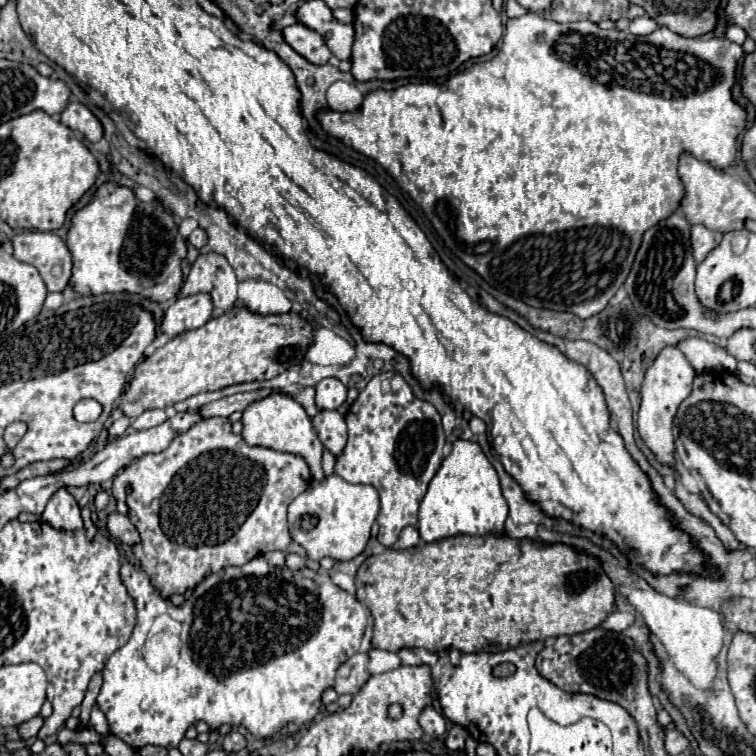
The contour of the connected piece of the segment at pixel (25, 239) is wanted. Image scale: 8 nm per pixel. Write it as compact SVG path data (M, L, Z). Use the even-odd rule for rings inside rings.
M20 232L12 238L14 258L38 268L48 292L62 292L72 276L72 256L54 232Z

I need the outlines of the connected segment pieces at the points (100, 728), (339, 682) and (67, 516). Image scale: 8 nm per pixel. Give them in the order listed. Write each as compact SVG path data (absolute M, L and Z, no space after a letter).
M94 706L94 710L92 710L92 714L90 714L90 726L92 726L98 734L102 734L102 736L110 736L110 734L112 734L106 716L104 716L102 710L98 710L96 706Z
M364 652L354 654L348 662L344 662L338 668L334 690L338 694L356 694L356 692L360 692L360 688L370 678L370 672L366 670L366 666L368 666L368 654L364 654Z
M60 488L52 494L52 498L48 500L48 504L42 512L42 520L58 530L82 528L80 506L66 488Z

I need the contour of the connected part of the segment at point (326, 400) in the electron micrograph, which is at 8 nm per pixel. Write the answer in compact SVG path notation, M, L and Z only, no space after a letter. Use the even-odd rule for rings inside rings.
M324 378L316 384L318 410L336 410L346 400L346 386L338 378Z

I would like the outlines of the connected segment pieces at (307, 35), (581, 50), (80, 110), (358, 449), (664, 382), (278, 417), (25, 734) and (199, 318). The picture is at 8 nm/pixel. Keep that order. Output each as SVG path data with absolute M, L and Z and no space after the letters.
M292 24L284 28L282 36L302 58L306 58L312 64L326 64L332 56L324 38L318 32L306 28L304 24Z
M528 12L520 18L512 18L506 22L502 46L494 56L494 60L476 62L470 68L450 76L444 82L446 90L436 90L436 84L430 82L406 84L396 90L374 90L364 96L362 106L358 110L354 112L324 110L324 112L316 112L316 120L330 136L338 138L348 148L378 162L396 180L396 184L422 208L422 212L432 222L432 226L436 228L444 244L450 248L450 252L456 258L460 258L466 266L470 266L474 272L478 272L490 286L534 308L572 312L580 318L590 318L602 312L608 300L624 284L632 268L634 256L640 248L642 234L650 226L658 224L660 220L676 212L684 196L684 186L676 172L680 152L688 150L698 160L710 162L714 168L720 170L732 166L736 156L736 136L746 126L746 110L742 110L732 100L732 92L730 92L734 84L736 64L738 58L742 56L744 56L742 46L726 38L710 38L710 40L684 38L664 26L660 26L648 36L634 36L622 30L604 30L588 20L574 24L560 24L554 20L546 20L538 12Z
M70 102L60 116L62 116L62 124L80 132L90 142L102 140L104 128L102 128L100 120L82 102Z
M396 372L376 374L346 414L348 442L336 458L334 472L350 484L370 484L380 492L378 542L390 546L406 526L418 522L418 506L444 458L444 430L438 410L414 396L408 382Z
M668 346L658 354L658 358L648 368L644 382L642 382L642 392L640 392L642 404L640 404L640 412L638 412L638 432L644 440L644 444L654 452L656 460L670 468L676 468L672 422L674 422L680 402L692 392L694 376L696 376L696 372L688 364L686 356L676 346Z
M272 394L268 398L262 398L258 402L252 402L242 416L242 438L250 444L250 446L264 446L264 448L272 448L278 452L290 452L290 454L298 454L302 456L312 472L314 480L322 480L324 472L322 472L322 452L324 446L318 440L316 430L312 428L312 422L308 418L308 414L304 412L304 408L292 400L286 394Z
M38 714L38 716L34 716L32 720L26 720L24 724L20 724L20 726L18 726L18 732L20 732L20 736L22 736L24 740L28 740L28 738L34 738L34 736L38 734L38 730L42 728L42 724L44 724L44 718Z
M194 294L186 298L178 298L170 304L162 316L160 330L174 338L186 330L196 330L204 326L212 316L212 298L210 294Z

